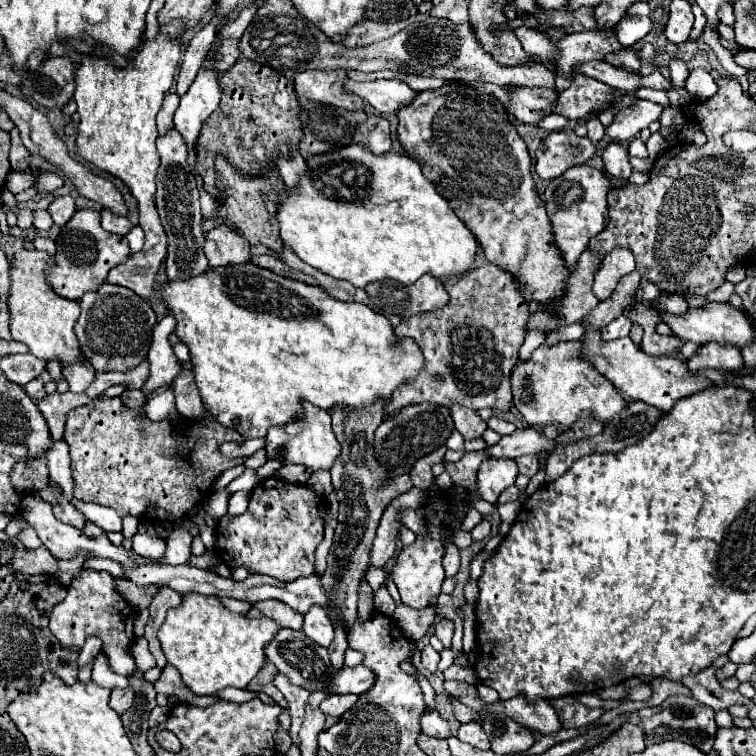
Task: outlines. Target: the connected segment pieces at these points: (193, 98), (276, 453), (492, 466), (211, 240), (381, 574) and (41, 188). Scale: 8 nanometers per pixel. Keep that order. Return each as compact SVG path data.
M199 69L193 85L181 97L179 107L173 115L175 129L185 139L191 161L195 155L195 141L199 137L201 125L219 107L219 99L221 99L219 75L213 73L211 69Z
M301 401L303 405L303 417L285 425L275 425L267 433L267 457L269 459L281 459L283 463L301 463L309 469L331 469L333 461L337 459L341 445L335 439L335 433L331 429L331 417L325 409L319 409L315 405L309 405L309 401Z
M485 459L479 465L477 481L475 481L475 493L489 501L497 503L497 497L515 483L517 477L517 465L513 459Z
M219 225L209 233L205 233L203 253L211 267L241 265L251 259L249 243L227 225Z
M371 567L366 572L366 580L373 591L378 590L385 580L385 572L383 569Z
M45 171L43 175L37 177L35 187L37 187L39 193L53 193L55 189L63 187L63 183L65 183L65 179L63 179L61 175L57 175L57 173L53 173L53 171Z

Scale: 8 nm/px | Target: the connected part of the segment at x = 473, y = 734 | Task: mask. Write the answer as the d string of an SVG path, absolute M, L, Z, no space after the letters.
M465 723L459 727L459 733L457 733L459 741L463 743L469 743L477 749L489 749L491 743L489 743L489 737L485 735L481 723Z

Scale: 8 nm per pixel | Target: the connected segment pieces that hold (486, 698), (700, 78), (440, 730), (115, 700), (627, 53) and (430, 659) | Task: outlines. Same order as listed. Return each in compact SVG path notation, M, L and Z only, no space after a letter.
M478 682L476 686L479 696L485 703L491 704L499 700L499 695L494 689L481 682Z
M693 69L685 83L685 91L693 101L705 101L717 93L717 83L705 69Z
M437 711L423 713L423 717L421 717L421 729L429 737L437 737L437 739L449 739L451 737L449 723Z
M125 687L125 689L113 689L111 691L111 701L109 705L113 707L113 711L117 711L119 715L123 715L133 703L133 689Z
M625 49L625 51L619 51L619 53L609 53L607 55L607 63L613 63L615 67L627 65L631 69L640 69L641 59L639 59L639 55L635 51Z
M425 645L423 651L421 651L421 663L423 663L423 667L425 667L429 673L437 673L439 653L437 653L431 645Z

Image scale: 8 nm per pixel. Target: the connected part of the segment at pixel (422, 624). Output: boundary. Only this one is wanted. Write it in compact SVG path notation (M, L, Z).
M401 603L401 605L397 605L393 619L397 627L401 629L404 637L412 643L417 643L427 635L429 627L437 619L437 613L435 613L435 607L411 609L411 607Z

